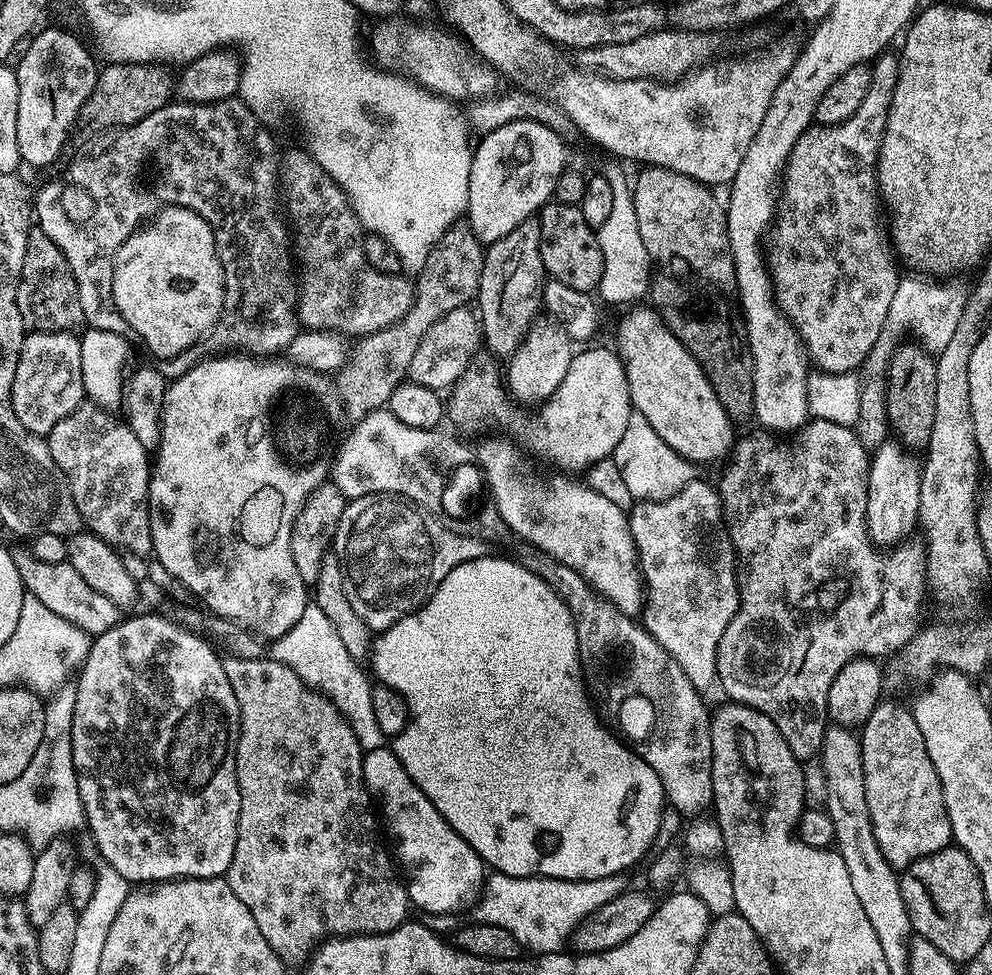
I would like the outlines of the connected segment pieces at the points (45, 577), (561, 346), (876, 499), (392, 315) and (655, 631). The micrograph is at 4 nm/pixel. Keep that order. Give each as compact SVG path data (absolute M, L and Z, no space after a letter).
M27 547L11 549L14 558L14 566L18 566L18 574L24 583L24 591L29 596L38 598L46 610L54 610L58 618L66 618L74 626L78 626L83 632L89 634L99 634L110 630L119 624L122 619L121 605L110 602L110 598L102 598L98 590L90 590L86 582L82 582L82 577L74 566L67 562L63 564L47 564L32 556Z
M541 314L533 320L528 327L520 345L516 347L510 359L507 361L508 372L506 368L506 388L517 401L536 400L543 402L549 400L562 386L562 378L570 370L570 362L574 355L574 342L562 330L562 326L553 316Z
M885 442L871 453L866 490L866 526L868 537L880 550L903 544L918 528L920 519L921 467L908 458L909 453L899 443Z
M297 146L290 152L283 152L278 156L278 188L282 193L283 211L284 208L288 211L287 219L290 224L292 219L291 227L294 229L294 256L298 261L298 299L294 308L299 323L313 332L335 332L344 338L359 338L398 322L412 305L413 281L404 274L395 276L374 270L374 266L366 262L362 250L365 233L360 227L360 220L348 205L348 199L341 188L325 175L316 159L303 147Z
M703 478L690 481L678 494L674 494L665 500L646 500L637 503L630 512L630 523L632 526L632 537L636 543L636 553L640 555L640 573L646 585L646 605L642 613L642 622L648 629L648 635L653 640L657 640L665 650L682 666L686 678L697 690L705 690L716 680L716 650L726 626L730 624L730 618L740 605L740 591L736 586L736 551L732 549L732 541L728 538L728 527L724 525L724 511L720 509L720 494L715 487L712 488Z

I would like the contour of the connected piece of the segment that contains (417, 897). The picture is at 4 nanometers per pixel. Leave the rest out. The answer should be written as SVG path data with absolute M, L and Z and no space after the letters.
M391 747L365 752L362 774L368 795L378 805L383 823L384 820L388 823L389 834L397 840L394 856L402 865L411 907L421 908L424 912L456 912L471 904L473 907L479 901L486 883L484 861L448 825L446 818L438 814L430 798L418 790Z

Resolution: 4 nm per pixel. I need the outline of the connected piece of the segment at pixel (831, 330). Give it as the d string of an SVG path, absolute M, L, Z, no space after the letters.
M888 55L877 56L871 65L870 90L866 94L866 98L862 98L862 106L858 106L858 110L854 110L854 114L850 114L850 118L846 118L840 124L825 124L808 128L800 135L798 142L794 142L794 146L788 154L788 160L784 163L782 183L779 185L778 199L774 204L774 215L766 232L766 269L771 277L774 301L781 315L796 329L807 359L813 365L816 363L815 367L821 372L855 373L863 365L865 358L870 354L870 350L874 350L874 342L878 342L878 334L882 334L882 326L886 322L886 314L890 310L890 301L894 299L894 290L898 290L902 279L901 273L896 273L898 260L886 239L885 227L883 230L880 226L882 204L878 199L876 187L876 159L880 153L880 143L884 137L886 118L890 114L890 102L894 98L894 86L898 82L898 74L900 73L899 55Z

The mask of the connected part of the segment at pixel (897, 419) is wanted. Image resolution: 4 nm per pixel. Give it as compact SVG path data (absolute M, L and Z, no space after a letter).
M909 345L901 346L893 353L892 361L888 364L884 397L888 427L895 439L905 449L920 454L927 449L930 430L934 430L934 394L938 390L938 374L935 359L922 348Z

